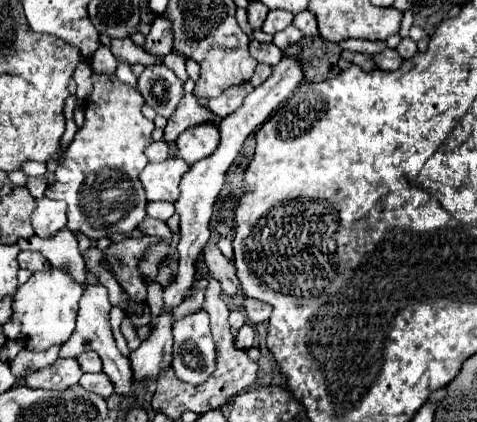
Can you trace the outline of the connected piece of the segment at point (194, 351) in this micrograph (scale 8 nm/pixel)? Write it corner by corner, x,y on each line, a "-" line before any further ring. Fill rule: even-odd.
200,309
194,315
174,323
174,361
172,369
184,383
200,385
216,369
216,343
208,325
208,313

